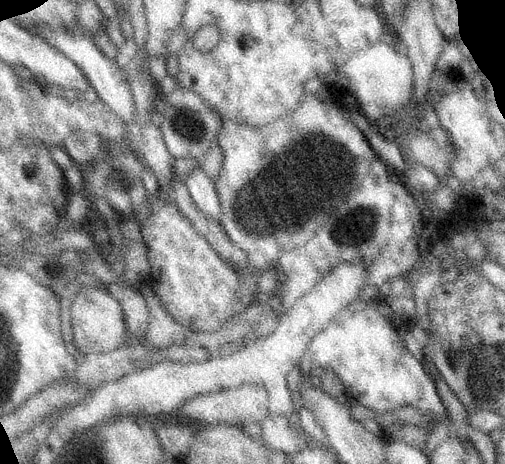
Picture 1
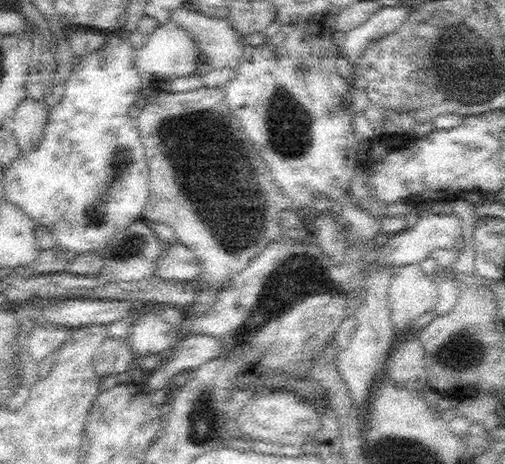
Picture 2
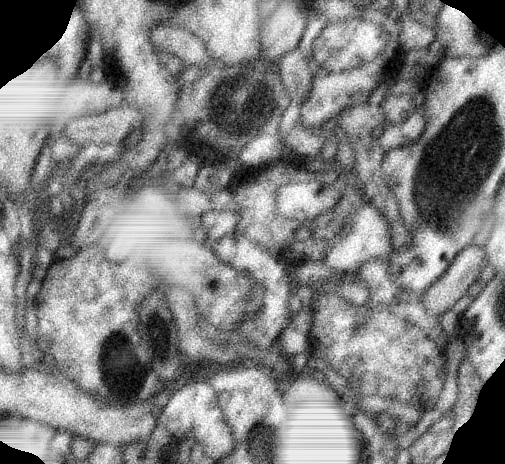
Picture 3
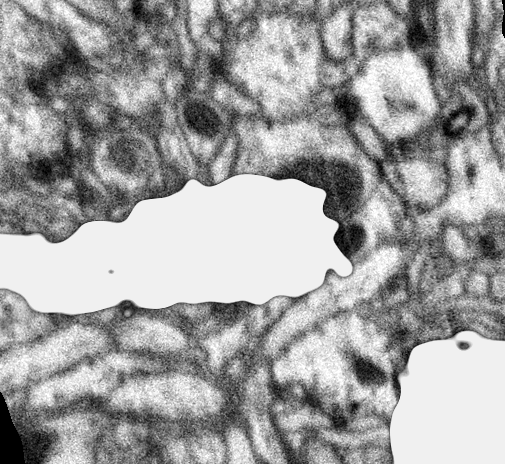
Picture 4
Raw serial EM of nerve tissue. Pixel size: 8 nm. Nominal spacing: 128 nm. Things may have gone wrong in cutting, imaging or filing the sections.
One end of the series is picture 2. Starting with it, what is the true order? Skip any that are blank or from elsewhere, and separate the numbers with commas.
2, 1, 4, 3

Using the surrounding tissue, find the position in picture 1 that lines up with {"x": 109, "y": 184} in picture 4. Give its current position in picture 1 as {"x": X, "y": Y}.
{"x": 103, "y": 208}

